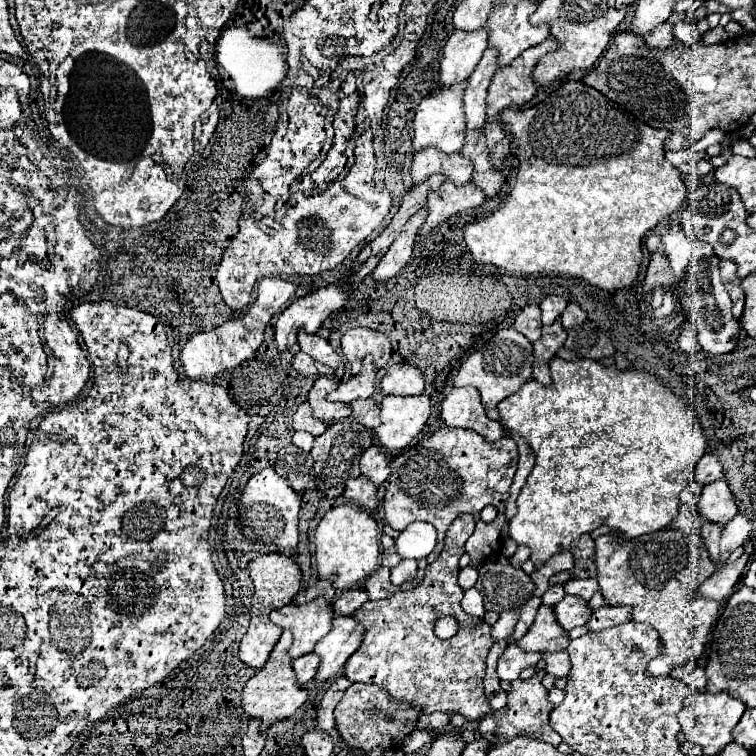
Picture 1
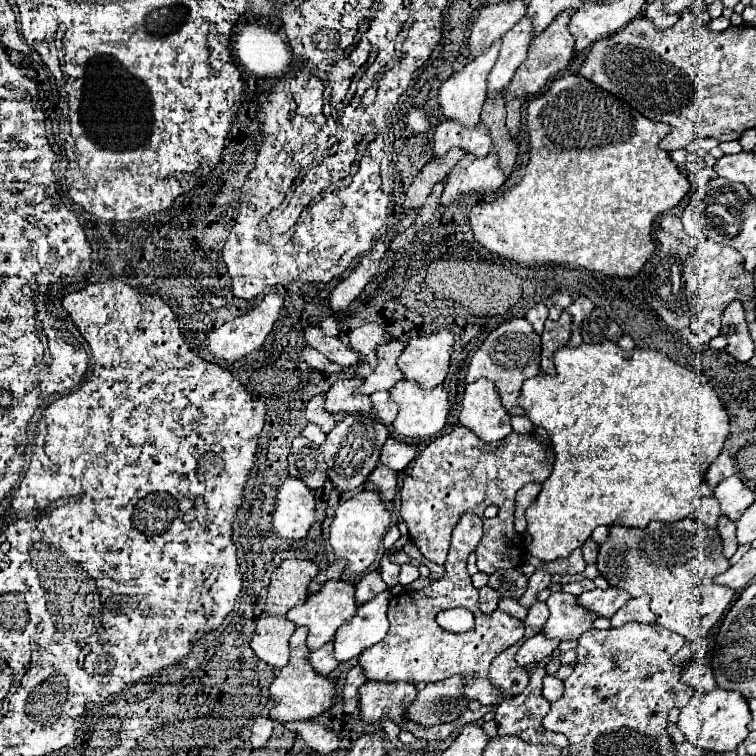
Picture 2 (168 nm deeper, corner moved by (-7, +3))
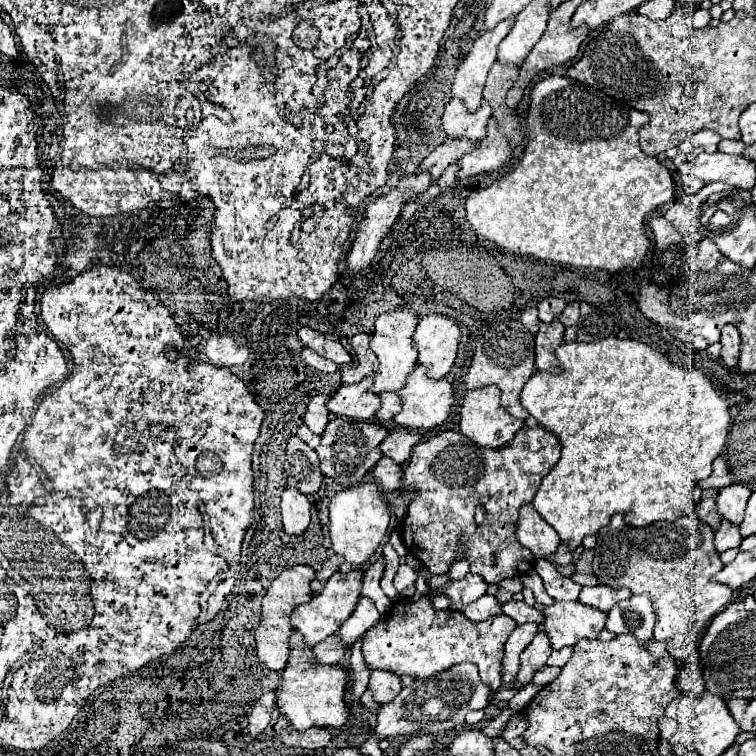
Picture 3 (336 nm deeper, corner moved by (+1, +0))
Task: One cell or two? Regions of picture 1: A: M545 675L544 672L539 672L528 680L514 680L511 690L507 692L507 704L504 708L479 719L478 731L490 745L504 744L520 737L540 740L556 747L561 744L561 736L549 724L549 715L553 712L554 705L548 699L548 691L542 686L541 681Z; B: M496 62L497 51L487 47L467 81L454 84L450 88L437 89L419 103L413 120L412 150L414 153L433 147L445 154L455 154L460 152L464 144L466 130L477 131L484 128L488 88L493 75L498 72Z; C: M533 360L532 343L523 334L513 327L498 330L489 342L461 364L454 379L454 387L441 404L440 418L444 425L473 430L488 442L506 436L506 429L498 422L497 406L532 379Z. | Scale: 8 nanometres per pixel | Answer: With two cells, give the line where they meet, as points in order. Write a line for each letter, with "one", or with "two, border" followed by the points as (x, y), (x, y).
A: one
B: two, border (466, 81), (462, 102), (467, 129)
C: two, border (454, 387), (471, 385), (479, 394), (484, 412), (497, 421)

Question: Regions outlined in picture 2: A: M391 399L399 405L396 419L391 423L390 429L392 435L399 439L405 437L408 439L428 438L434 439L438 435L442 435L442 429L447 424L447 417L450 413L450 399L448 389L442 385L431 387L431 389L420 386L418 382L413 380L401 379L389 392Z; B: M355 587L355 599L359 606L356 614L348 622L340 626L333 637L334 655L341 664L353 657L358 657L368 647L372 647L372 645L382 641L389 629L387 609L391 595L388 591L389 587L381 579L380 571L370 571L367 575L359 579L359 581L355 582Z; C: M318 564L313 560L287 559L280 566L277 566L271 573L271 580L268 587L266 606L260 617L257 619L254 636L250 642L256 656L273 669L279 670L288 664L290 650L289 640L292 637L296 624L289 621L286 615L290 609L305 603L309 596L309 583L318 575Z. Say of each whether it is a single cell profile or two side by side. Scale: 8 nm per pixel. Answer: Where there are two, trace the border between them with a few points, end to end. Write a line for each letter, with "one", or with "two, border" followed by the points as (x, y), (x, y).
A: one
B: two, border (387, 590), (372, 598), (358, 605)
C: one

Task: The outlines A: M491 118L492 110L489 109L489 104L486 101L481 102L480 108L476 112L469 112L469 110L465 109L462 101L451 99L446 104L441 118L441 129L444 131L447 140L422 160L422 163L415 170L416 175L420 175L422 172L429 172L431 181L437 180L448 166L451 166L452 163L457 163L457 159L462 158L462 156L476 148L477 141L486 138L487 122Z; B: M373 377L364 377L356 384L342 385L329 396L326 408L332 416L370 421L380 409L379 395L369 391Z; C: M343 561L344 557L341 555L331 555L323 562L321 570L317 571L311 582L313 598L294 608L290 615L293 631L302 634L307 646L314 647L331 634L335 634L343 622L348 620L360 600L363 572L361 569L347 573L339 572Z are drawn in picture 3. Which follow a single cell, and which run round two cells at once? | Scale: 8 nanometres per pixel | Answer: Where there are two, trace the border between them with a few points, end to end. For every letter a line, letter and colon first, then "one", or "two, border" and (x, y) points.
A: two, border (447, 139), (466, 138), (476, 141)
B: one
C: two, border (338, 571), (325, 583), (313, 595)

